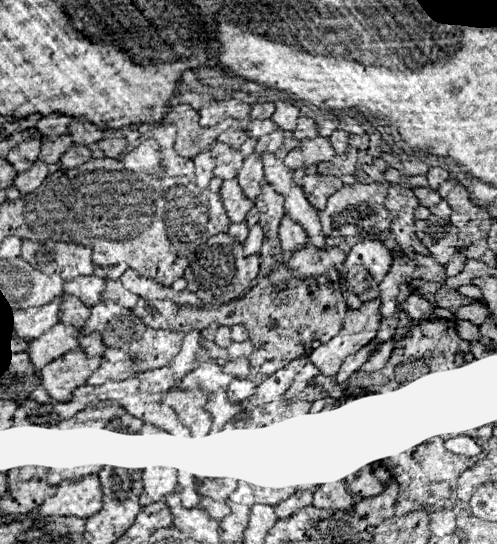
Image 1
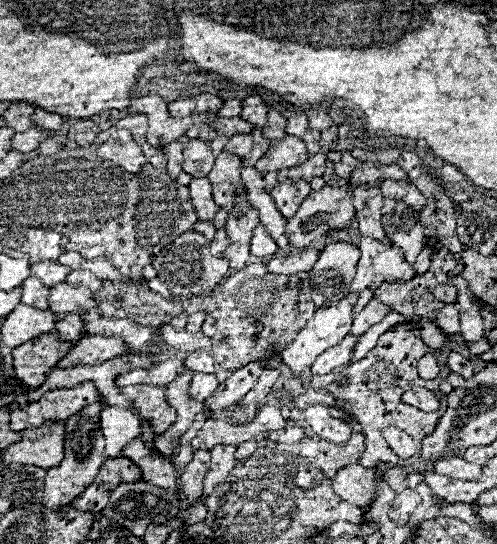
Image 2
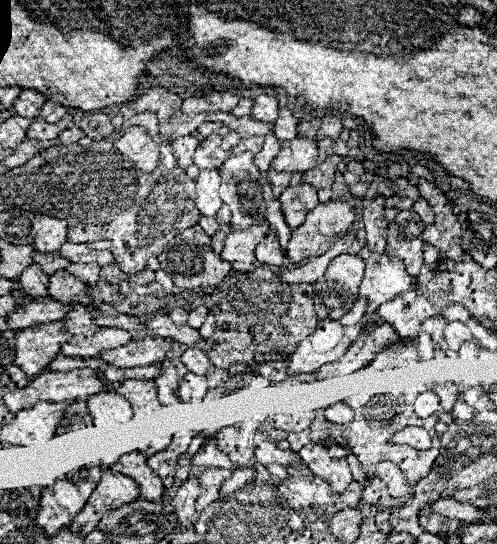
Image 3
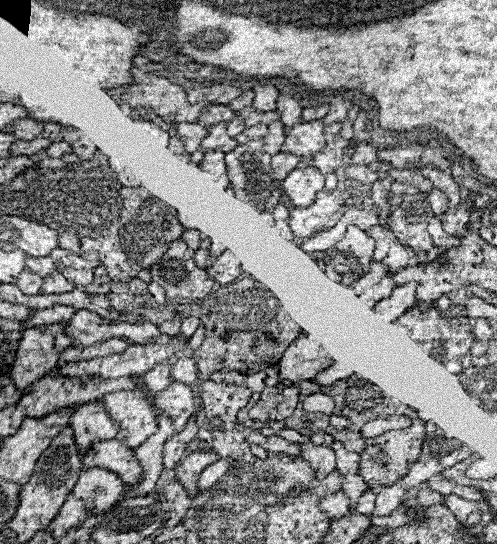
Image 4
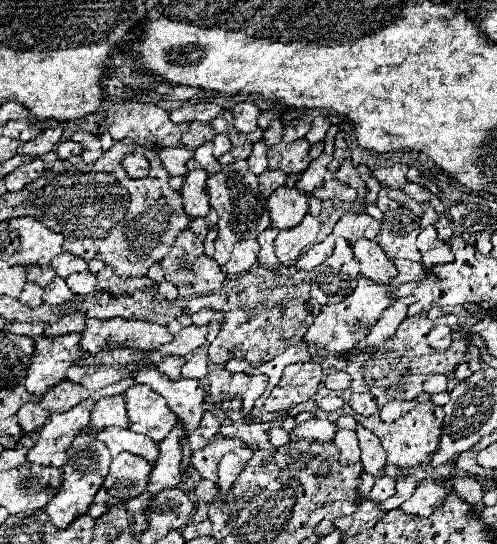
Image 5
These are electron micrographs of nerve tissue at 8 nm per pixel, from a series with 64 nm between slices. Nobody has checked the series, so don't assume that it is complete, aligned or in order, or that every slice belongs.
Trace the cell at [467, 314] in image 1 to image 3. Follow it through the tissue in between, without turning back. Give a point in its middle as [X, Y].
[455, 334]

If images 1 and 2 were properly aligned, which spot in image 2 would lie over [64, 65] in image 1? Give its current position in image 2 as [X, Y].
[35, 51]

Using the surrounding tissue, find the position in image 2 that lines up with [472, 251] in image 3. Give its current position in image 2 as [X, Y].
[469, 240]

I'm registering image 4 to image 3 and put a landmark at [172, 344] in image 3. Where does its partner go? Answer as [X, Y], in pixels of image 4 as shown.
[163, 353]

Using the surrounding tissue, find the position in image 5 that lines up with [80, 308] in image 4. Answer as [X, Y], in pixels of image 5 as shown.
[85, 316]

